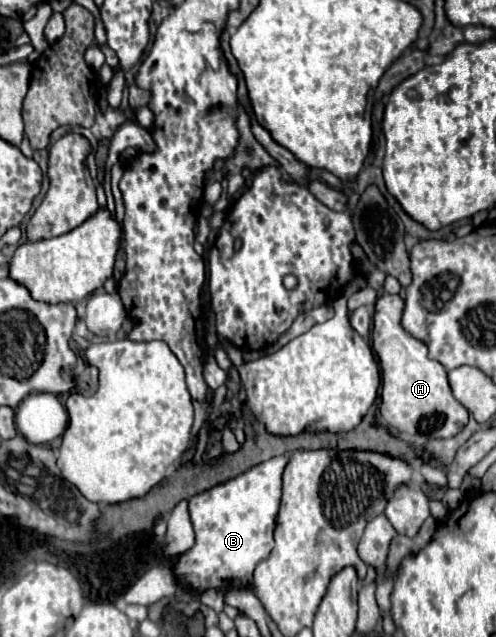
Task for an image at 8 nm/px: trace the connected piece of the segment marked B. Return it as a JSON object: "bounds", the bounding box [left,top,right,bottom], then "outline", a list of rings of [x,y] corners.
{"bounds":[173,457,287,593],"outline":[[[287,457],[263,461],[245,473],[219,483],[189,499],[189,515],[195,529],[195,545],[179,555],[173,573],[179,585],[195,593],[207,589],[227,591],[253,583],[253,569],[273,549],[273,529],[281,499],[281,475]]]}

